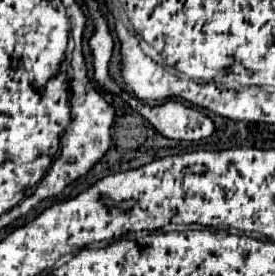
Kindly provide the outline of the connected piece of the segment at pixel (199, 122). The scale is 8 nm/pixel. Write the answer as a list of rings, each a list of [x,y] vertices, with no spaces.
[[[168,100],[154,106],[142,102],[138,112],[166,138],[202,140],[214,132],[214,124],[208,116],[182,102]]]

